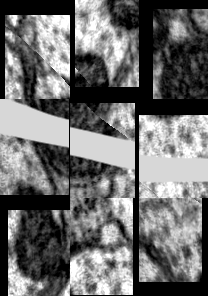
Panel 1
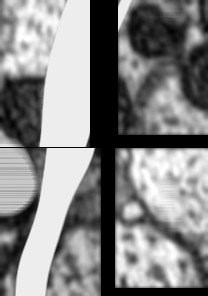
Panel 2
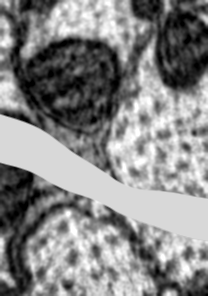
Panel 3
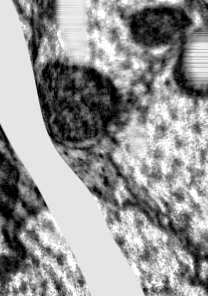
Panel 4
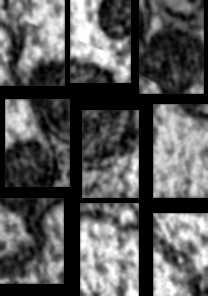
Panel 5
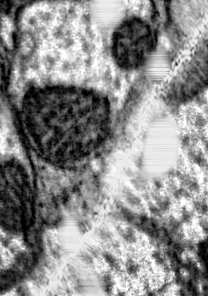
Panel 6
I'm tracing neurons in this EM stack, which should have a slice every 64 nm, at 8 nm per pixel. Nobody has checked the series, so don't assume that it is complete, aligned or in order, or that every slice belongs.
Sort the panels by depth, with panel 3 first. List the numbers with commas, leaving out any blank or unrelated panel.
3, 4, 5, 6, 2, 1

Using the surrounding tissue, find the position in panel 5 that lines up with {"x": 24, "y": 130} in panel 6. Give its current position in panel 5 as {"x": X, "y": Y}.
{"x": 43, "y": 116}

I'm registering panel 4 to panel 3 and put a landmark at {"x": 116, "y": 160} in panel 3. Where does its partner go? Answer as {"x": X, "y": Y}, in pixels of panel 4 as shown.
{"x": 126, "y": 163}

